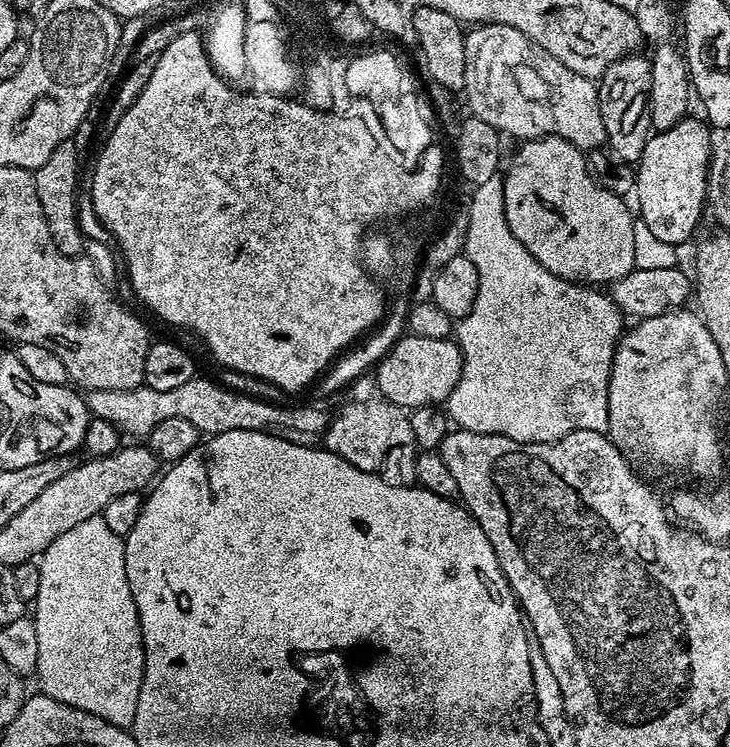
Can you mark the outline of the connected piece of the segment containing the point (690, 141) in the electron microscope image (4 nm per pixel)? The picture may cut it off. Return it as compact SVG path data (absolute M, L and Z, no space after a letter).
M685 118L666 132L649 136L646 150L642 150L642 158L635 169L634 199L640 203L639 219L650 226L661 242L677 246L683 246L695 234L710 196L708 167L714 152L708 147L712 144L713 133L703 119L692 119Z

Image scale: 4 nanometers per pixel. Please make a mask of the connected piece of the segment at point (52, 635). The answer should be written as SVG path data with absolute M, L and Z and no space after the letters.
M103 515L88 518L60 535L41 553L39 562L39 586L38 594L34 601L34 619L38 630L38 666L35 675L40 676L40 684L43 695L54 698L71 708L82 710L86 714L94 714L105 720L107 724L113 724L115 728L131 729L134 722L134 714L138 706L138 694L142 690L142 678L144 677L144 647L142 646L142 634L140 633L140 619L137 614L137 604L134 602L133 592L130 590L129 579L126 578L125 548L123 537L114 534L110 526L106 525Z

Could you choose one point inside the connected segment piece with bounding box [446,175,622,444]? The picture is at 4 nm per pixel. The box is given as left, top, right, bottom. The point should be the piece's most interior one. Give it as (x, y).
(537, 349)

